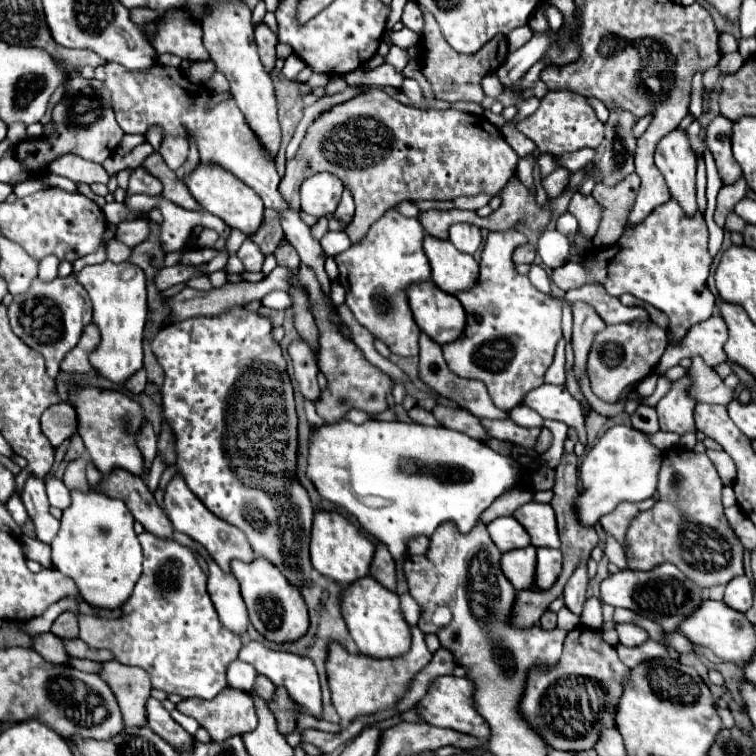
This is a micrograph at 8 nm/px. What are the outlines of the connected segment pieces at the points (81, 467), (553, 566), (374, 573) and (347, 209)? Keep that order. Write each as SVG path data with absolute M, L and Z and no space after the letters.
M83 457L69 461L67 469L65 469L65 475L63 475L63 483L69 489L87 491L89 485L87 485L87 479L85 479L85 467L87 467L87 459L83 459Z
M537 549L537 575L535 583L541 589L551 589L559 571L563 569L563 555L559 549Z
M377 545L373 563L371 563L371 573L369 573L377 583L381 583L389 591L397 591L397 565L387 551L385 545Z
M349 189L343 191L343 199L337 207L337 211L333 213L335 219L343 219L343 221L351 221L353 219L353 211L355 211L355 205L353 205L353 195Z

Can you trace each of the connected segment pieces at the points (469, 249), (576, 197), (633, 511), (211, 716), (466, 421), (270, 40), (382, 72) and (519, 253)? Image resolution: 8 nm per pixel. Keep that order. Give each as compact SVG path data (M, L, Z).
M455 223L449 227L449 241L463 253L475 253L481 245L481 231L469 223Z
M576 192L571 198L568 210L575 215L581 234L592 239L599 227L603 207L599 207L599 203L595 203L593 195L587 197L587 195Z
M653 499L639 501L639 503L621 503L615 511L603 515L601 527L607 535L611 535L625 551L627 551L627 527L631 525L631 519L635 519L641 511L647 511L653 507Z
M225 687L215 699L183 699L181 703L177 703L177 711L193 717L201 727L205 727L211 733L211 739L221 743L231 735L241 735L247 733L251 729L257 727L257 715L255 715L255 707L253 701L249 697L249 693L233 689L233 687Z
M435 405L431 413L435 415L435 419L437 419L441 425L445 425L445 427L449 427L449 429L467 433L469 437L475 437L475 439L485 441L485 443L491 439L491 435L489 435L489 433L485 431L485 427L481 425L481 419L475 417L475 415L473 415L471 411L467 411L467 409L461 409L461 407L453 409L453 407L445 407L445 405Z
M261 21L257 23L255 27L255 41L257 41L257 47L259 47L259 57L265 65L267 71L271 71L275 67L275 45L277 45L277 35Z
M383 63L375 69L371 69L369 73L363 73L361 69L355 69L353 73L347 73L347 83L353 85L353 83L365 83L365 85L377 85L377 87L385 87L385 85L393 85L393 87L399 87L401 81L403 81L403 73L397 73L391 65Z
M525 243L525 245L519 245L519 247L515 249L515 253L513 253L513 261L515 261L515 263L533 263L535 255L537 255L535 247L529 245L529 243Z

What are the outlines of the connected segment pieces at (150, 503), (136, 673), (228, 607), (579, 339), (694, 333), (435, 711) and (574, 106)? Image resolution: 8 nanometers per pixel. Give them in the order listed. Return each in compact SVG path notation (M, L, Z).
M115 469L109 477L103 479L99 489L109 497L117 497L125 501L135 521L139 521L145 527L145 531L165 539L173 535L171 521L167 519L165 511L157 505L153 493L143 483L143 477L133 475L125 469Z
M115 659L101 663L99 675L105 679L105 683L113 691L123 715L123 723L127 727L145 725L147 723L145 699L149 697L149 691L151 691L149 675L139 667L121 665Z
M203 555L203 559L209 563L209 575L207 575L207 591L213 599L213 605L219 613L219 621L223 627L233 631L235 635L247 633L249 627L249 615L243 603L243 597L239 593L239 583L233 575L227 575L215 567L215 561L211 555Z
M575 303L573 305L573 353L575 353L575 365L573 373L575 379L579 381L581 375L587 373L587 355L591 351L591 343L599 331L605 329L603 319L593 311L593 307L585 303Z
M713 315L707 321L693 325L677 345L669 345L667 349L677 349L679 355L701 355L709 367L715 367L727 359L723 351L727 337L727 323L721 315Z
M443 675L431 683L429 693L419 701L419 713L421 713L425 723L431 723L435 727L449 727L453 731L477 737L479 741L485 743L491 737L491 729L489 729L489 723L475 709L473 695L475 695L475 683L471 679Z
M549 91L543 99L539 109L533 115L547 115L547 117L527 117L521 121L523 133L527 133L527 137L537 137L537 139L545 139L545 143L549 145L549 151L553 155L557 153L573 153L579 151L583 147L593 147L597 149L603 141L603 123L599 121L599 117L595 115L593 107L587 103L585 97L573 93L573 91Z

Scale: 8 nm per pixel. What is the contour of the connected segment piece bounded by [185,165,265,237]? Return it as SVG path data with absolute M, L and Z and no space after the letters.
M199 165L193 173L189 173L185 177L185 183L187 183L191 195L195 197L195 201L211 215L223 219L231 229L239 229L247 237L251 237L259 229L261 219L263 219L263 209L265 209L263 201L259 199L259 195L255 195L255 191L251 191L251 187L247 187L243 181L235 179L231 173L227 173L215 165Z

